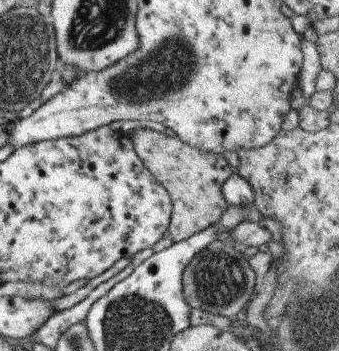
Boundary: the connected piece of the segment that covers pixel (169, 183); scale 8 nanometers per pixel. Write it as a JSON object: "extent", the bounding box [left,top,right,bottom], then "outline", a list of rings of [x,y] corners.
{"extent":[130,130,235,243],"outline":[[[135,130],[130,134],[135,152],[147,166],[147,170],[163,185],[173,202],[173,214],[169,223],[168,234],[176,243],[215,225],[221,214],[229,207],[223,198],[223,184],[235,172],[222,154],[203,152],[189,146],[177,135],[166,136],[164,133],[150,130]]]}

